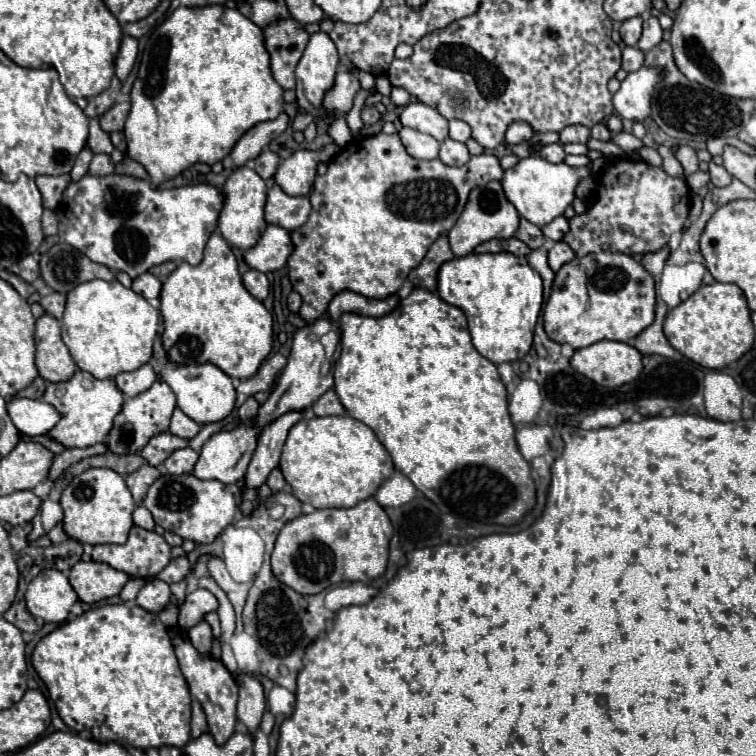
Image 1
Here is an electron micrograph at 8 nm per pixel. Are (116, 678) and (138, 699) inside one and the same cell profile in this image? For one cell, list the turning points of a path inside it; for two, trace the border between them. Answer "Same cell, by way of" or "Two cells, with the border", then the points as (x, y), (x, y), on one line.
Same cell, by way of (130, 685)

